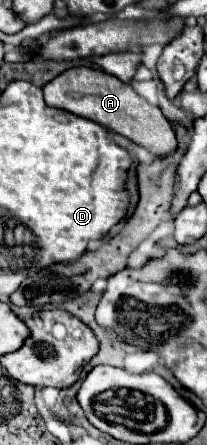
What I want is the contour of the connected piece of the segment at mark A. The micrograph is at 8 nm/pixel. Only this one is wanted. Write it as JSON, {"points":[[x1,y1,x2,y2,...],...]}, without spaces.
{"points":[[83,66,69,68,63,74,59,74,57,78,53,78,43,88,43,92,45,92,45,102,49,106,67,110,67,112,87,118,87,120,93,120,93,122,105,126,107,130,117,132,117,134,125,136,127,140,147,148,157,158,165,158,177,150,175,130,167,122,167,118,161,114,159,106,149,104,145,98,141,98,131,88,131,84,123,84,119,78,115,78,103,70,83,68]]}

